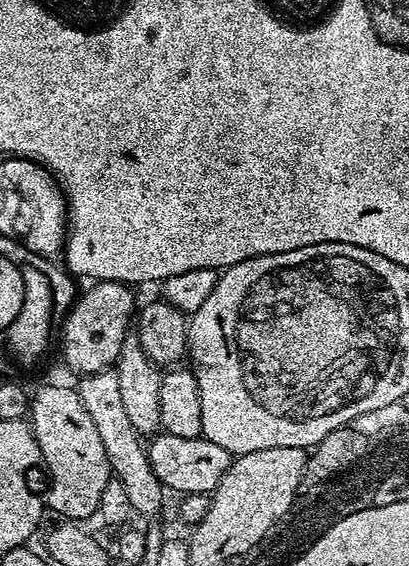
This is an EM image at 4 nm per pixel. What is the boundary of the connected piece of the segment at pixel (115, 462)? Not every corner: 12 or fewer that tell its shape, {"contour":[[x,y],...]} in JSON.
{"contour":[[114,368],[78,378],[132,514],[155,517],[163,484],[121,400]]}

